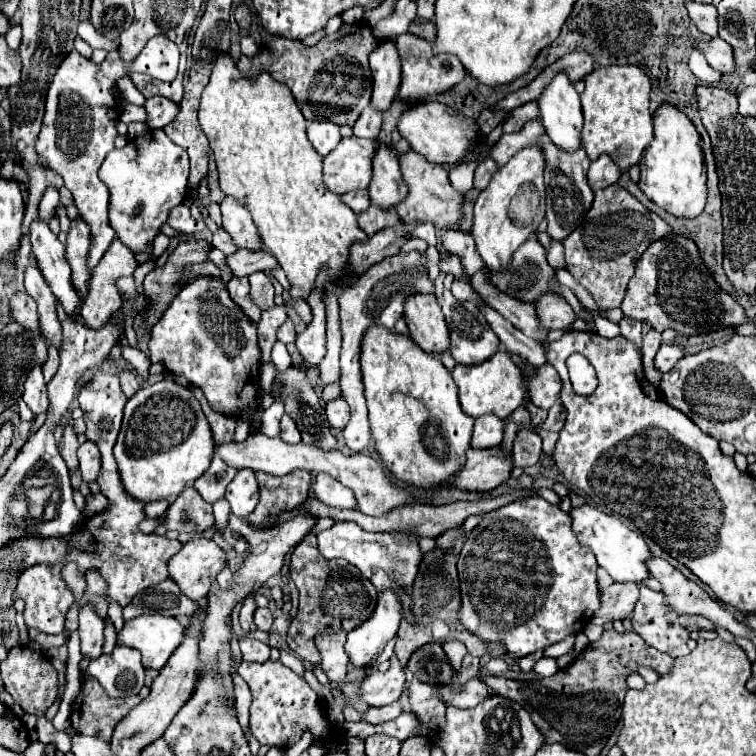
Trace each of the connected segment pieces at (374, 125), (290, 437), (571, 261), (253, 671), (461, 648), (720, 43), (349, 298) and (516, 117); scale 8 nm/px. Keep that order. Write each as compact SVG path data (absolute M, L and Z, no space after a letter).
M371 105L359 115L359 119L353 125L353 135L355 137L367 137L367 139L377 139L381 129L381 111L375 111Z
M287 413L281 417L281 439L285 443L299 443L301 441L299 429L295 427L295 421Z
M619 183L595 193L595 201L585 217L583 225L563 239L567 271L579 281L595 299L599 309L619 307L631 275L635 275L635 263L639 255L655 241L671 235L671 225L659 215L643 207L629 191Z
M271 659L265 663L243 661L239 665L239 675L249 683L253 693L249 725L253 737L261 745L275 745L281 749L289 749L303 737L305 731L309 731L319 741L335 737L335 727L331 725L317 691L305 681L303 675L297 675L281 661L271 661Z
M449 641L449 643L443 643L443 649L447 651L447 657L451 661L451 665L455 667L455 671L459 671L463 658L468 653L463 643L455 643L455 641Z
M715 37L715 39L711 39L711 41L701 41L697 47L705 53L707 63L709 63L713 69L717 69L719 73L723 73L723 75L733 75L733 73L737 73L735 53L731 51L731 47L729 47L723 39Z
M417 251L409 253L399 253L393 257L383 259L381 263L373 265L367 273L357 277L351 285L347 285L341 295L339 295L339 307L341 307L341 335L343 335L343 345L341 345L341 395L351 407L351 419L347 427L343 429L345 443L349 445L351 451L361 451L371 445L371 427L369 427L369 417L367 417L367 405L363 397L363 383L361 383L361 367L359 367L359 345L363 339L363 333L371 325L385 325L393 329L395 321L403 315L403 301L405 297L413 293L433 293L435 287L427 279L427 269L419 261Z
M537 101L533 103L527 103L527 105L521 105L517 109L511 111L511 119L503 125L503 133L513 133L513 131L519 131L527 121L531 119L537 119L539 117L539 109L537 109Z

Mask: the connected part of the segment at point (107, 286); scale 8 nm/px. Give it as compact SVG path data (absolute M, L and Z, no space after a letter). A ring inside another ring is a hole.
M115 239L99 265L93 269L89 293L81 305L81 321L85 327L99 329L109 321L111 313L121 307L121 297L113 285L117 277L133 275L137 267L133 251Z

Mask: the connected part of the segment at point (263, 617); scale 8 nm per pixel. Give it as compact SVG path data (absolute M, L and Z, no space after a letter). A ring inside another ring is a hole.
M259 607L257 611L255 611L255 625L257 625L257 629L261 629L261 631L269 631L271 629L271 625L273 625L273 615L271 615L271 611L267 609L267 607Z

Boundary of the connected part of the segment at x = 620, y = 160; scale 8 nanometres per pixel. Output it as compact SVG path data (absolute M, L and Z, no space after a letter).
M635 65L597 67L585 77L585 91L581 93L585 125L581 141L591 161L599 155L609 155L623 171L639 163L645 147L653 141L653 119L649 113L649 77Z

